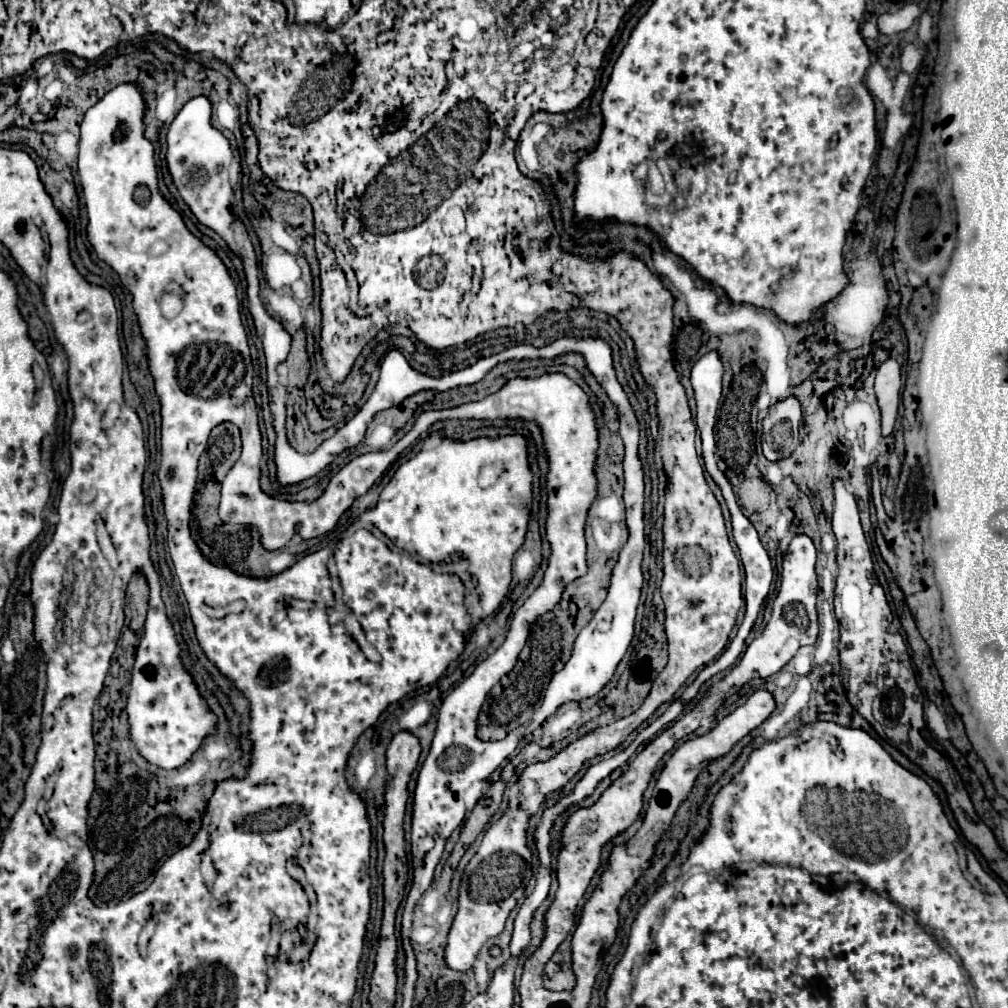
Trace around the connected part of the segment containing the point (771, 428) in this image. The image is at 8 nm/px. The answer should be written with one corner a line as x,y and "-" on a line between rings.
794,396
770,406
762,422
762,452
766,460
788,458
800,442
800,404

